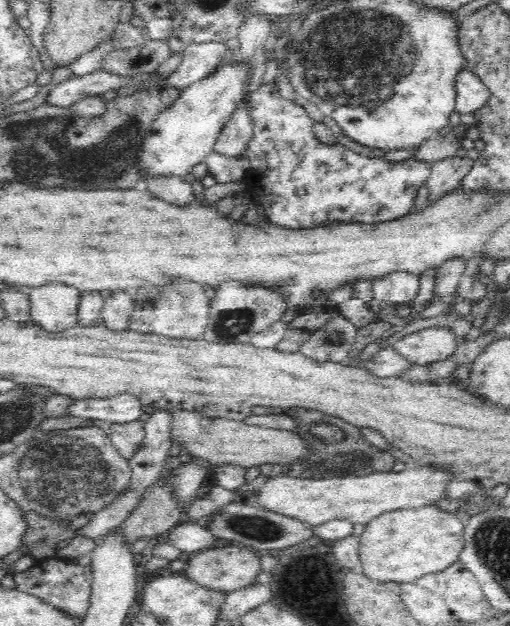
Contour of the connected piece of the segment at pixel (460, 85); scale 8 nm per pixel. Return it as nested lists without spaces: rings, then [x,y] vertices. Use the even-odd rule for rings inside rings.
[[[463,69],[456,73],[454,89],[456,90],[455,111],[460,114],[472,113],[488,99],[488,88],[484,82],[468,70]]]

